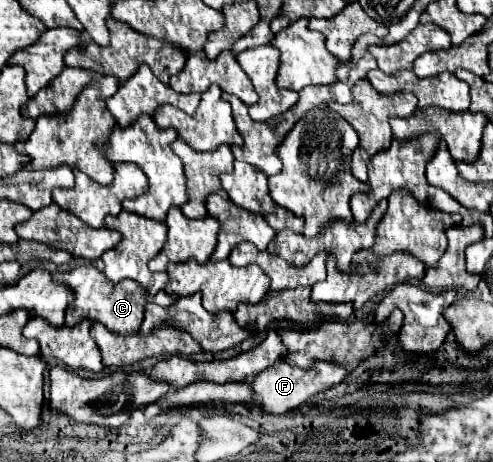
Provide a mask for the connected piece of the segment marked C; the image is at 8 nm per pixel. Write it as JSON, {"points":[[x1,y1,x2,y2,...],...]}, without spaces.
{"points":[[78,266,70,272,54,272,54,278,66,282,74,290,74,302,68,308,66,326,74,326,84,318,92,318,94,322,102,322,104,326,108,326,108,330,116,330,116,334,134,334,140,330,140,324,144,320,146,302,154,302,166,308,178,300,176,294,168,294,164,290,160,290,156,296,150,296,148,292,144,292,142,286,132,280,112,284,96,266]]}

